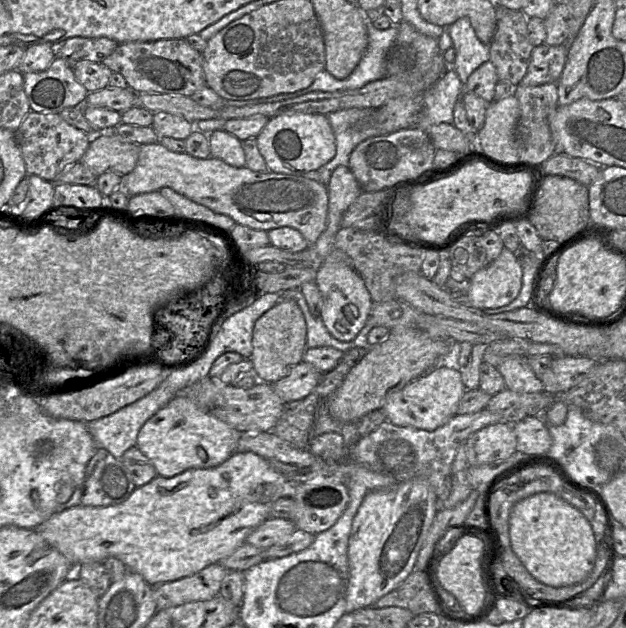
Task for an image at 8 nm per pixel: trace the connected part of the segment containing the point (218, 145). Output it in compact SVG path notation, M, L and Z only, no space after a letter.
M216 130L208 134L208 140L211 157L220 159L232 167L246 166L242 141L236 136L224 130Z

